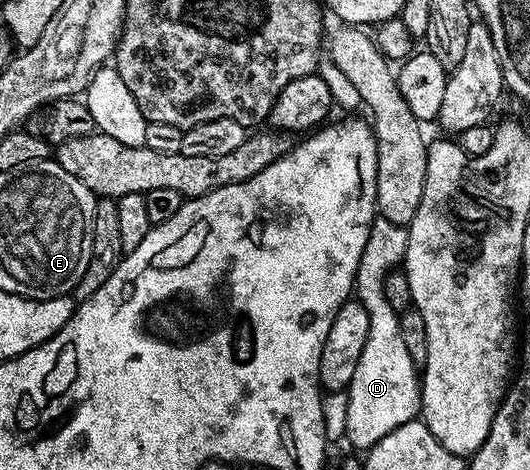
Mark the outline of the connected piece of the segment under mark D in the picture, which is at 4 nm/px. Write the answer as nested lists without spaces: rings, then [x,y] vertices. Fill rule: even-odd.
[[[380,215],[374,216],[373,223],[369,226],[367,247],[363,247],[363,259],[359,259],[355,297],[367,311],[367,319],[370,320],[371,327],[367,327],[367,344],[363,346],[363,355],[359,355],[359,367],[355,367],[355,375],[347,390],[349,399],[344,440],[350,441],[355,448],[361,449],[360,451],[372,449],[375,443],[379,443],[379,439],[383,439],[383,435],[391,435],[395,427],[403,427],[403,423],[418,420],[421,412],[419,366],[413,362],[407,352],[407,347],[403,343],[400,316],[391,307],[385,294],[385,280],[404,262],[408,238],[409,231],[406,226],[397,226]]]

